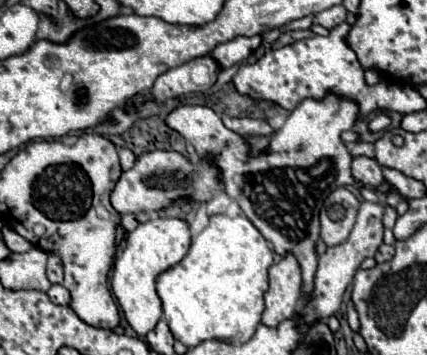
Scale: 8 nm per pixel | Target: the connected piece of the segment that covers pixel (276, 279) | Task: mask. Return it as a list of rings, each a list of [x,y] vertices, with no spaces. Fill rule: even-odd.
[[[291,254],[279,258],[269,268],[269,290],[265,292],[265,310],[261,322],[265,326],[277,326],[295,314],[301,300],[301,274],[299,264]]]

